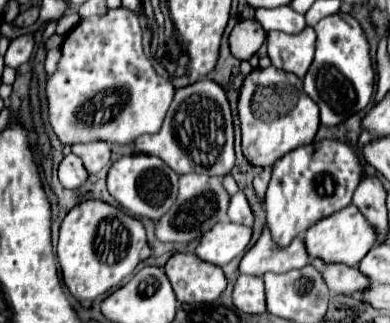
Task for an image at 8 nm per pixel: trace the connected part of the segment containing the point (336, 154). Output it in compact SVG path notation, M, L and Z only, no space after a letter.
M338 139L314 141L286 153L272 169L272 179L264 203L272 239L280 247L286 247L296 235L302 235L320 219L350 205L360 177L362 163L356 155L356 149Z

